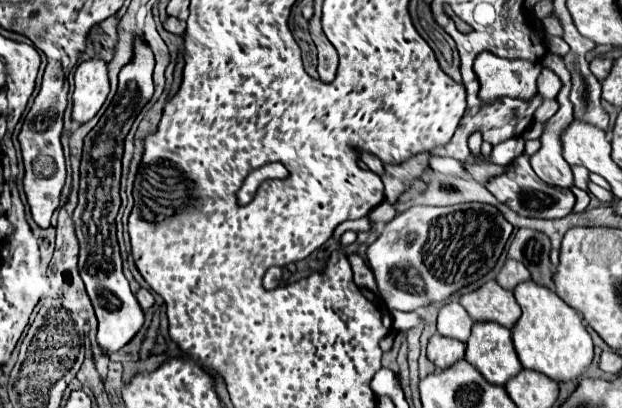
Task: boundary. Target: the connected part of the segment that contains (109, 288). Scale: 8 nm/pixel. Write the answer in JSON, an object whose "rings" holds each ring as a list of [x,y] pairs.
{"rings":[[[136,39],[136,55],[134,61],[128,63],[120,71],[120,85],[118,93],[114,95],[114,103],[106,109],[94,131],[88,133],[84,141],[84,155],[80,165],[80,195],[78,207],[72,215],[76,225],[76,235],[80,241],[80,275],[86,283],[88,295],[96,309],[98,317],[98,343],[104,351],[114,353],[122,349],[128,341],[144,325],[144,311],[138,305],[136,295],[130,291],[130,283],[122,273],[122,257],[116,241],[116,213],[120,207],[120,173],[122,173],[122,153],[124,153],[124,139],[142,111],[142,107],[150,101],[154,93],[152,83],[152,69],[154,57],[146,41]]]}

